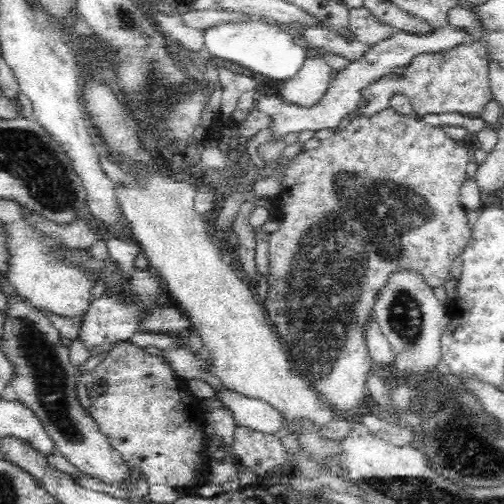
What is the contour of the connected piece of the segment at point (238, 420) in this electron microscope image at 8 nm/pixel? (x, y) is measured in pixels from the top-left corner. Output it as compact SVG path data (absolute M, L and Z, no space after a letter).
M224 388L222 392L217 391L218 399L230 409L233 416L236 426L248 427L252 430L256 430L262 433L268 434L279 434L278 430L278 414L275 414L275 411L268 407L264 402L259 402L258 400L250 400L248 398L240 398L234 392L230 392Z

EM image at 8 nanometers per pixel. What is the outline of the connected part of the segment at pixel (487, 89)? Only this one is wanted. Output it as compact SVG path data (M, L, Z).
M482 43L462 44L448 50L419 51L404 70L386 74L368 87L363 94L366 106L356 110L353 116L376 114L389 104L395 94L402 94L408 99L414 116L418 118L446 112L478 117L485 104L493 99L489 76L490 62Z

